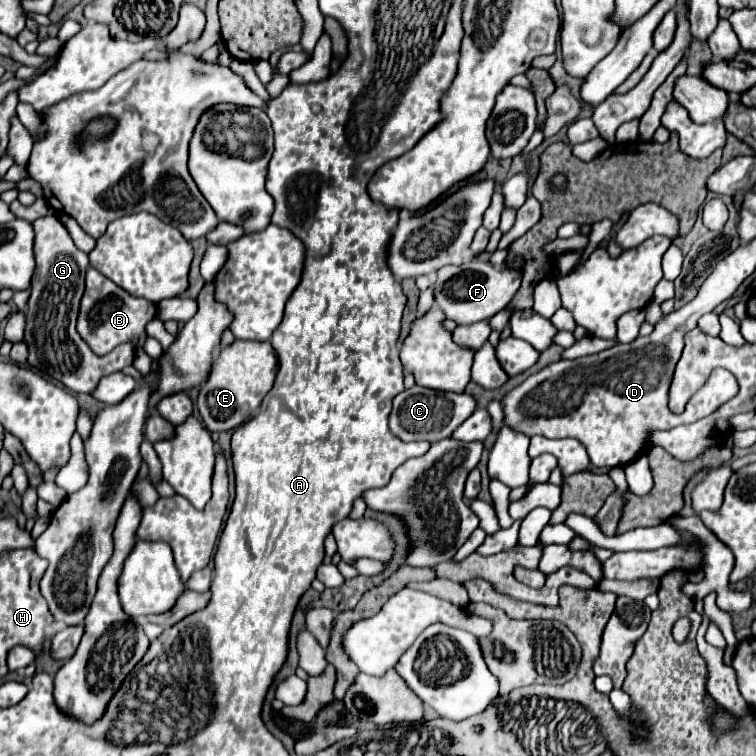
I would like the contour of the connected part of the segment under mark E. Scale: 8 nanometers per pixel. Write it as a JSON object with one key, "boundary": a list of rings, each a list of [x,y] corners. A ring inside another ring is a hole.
{"boundary":[[[235,340],[223,348],[213,362],[209,380],[201,386],[197,408],[209,432],[225,432],[243,424],[261,404],[263,396],[271,390],[277,374],[277,354],[271,342],[243,342]]]}

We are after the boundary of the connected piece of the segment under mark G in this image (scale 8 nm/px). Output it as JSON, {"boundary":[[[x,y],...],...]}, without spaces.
{"boundary":[[[43,216],[33,222],[35,230],[35,260],[37,268],[31,280],[31,296],[27,304],[25,342],[29,348],[29,366],[47,372],[59,380],[71,392],[91,394],[99,384],[99,378],[119,372],[133,362],[133,346],[121,344],[105,356],[97,356],[75,332],[75,320],[79,312],[79,300],[85,288],[85,272],[89,258],[71,240],[67,228],[57,216]]]}

